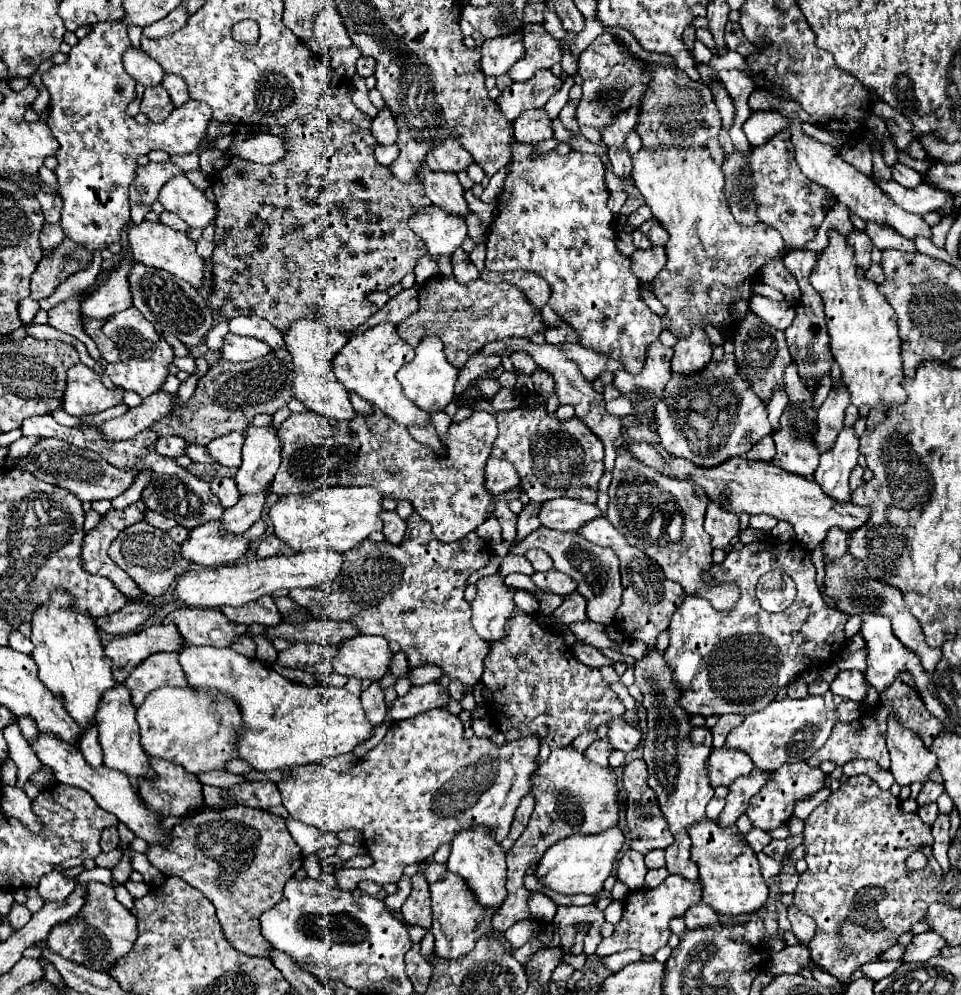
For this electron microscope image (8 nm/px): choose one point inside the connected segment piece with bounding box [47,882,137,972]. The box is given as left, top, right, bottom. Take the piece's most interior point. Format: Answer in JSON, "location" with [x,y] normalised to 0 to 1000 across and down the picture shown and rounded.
{"location":[108,935]}

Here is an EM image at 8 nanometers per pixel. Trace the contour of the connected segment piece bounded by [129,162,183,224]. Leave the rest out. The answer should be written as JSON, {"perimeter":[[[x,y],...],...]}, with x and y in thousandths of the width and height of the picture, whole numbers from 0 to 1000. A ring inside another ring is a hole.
{"perimeter":[[[180,163],[172,165],[153,165],[143,169],[143,177],[134,189],[134,201],[136,201],[136,223],[147,225],[151,215],[157,211],[157,205],[163,201],[168,187],[174,185],[180,177],[190,175],[186,167]]]}

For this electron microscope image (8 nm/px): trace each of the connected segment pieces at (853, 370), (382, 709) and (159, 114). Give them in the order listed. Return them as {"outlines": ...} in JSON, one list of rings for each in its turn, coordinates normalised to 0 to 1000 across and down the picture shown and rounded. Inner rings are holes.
{"outlines":[[[[863,231],[863,245],[854,251],[842,281],[856,302],[865,356],[875,370],[886,404],[890,408],[921,406],[923,410],[940,406],[944,394],[938,390],[940,364],[931,314],[913,291],[913,285],[902,281],[898,271],[890,265],[888,249],[881,245],[881,237],[871,231]]],[[[388,685],[382,693],[376,697],[376,708],[380,712],[380,720],[388,730],[394,730],[403,718],[403,706],[399,702],[399,693],[392,685]]],[[[163,84],[159,88],[151,88],[147,113],[153,115],[157,123],[170,123],[180,113],[180,109],[182,107],[176,98],[176,92],[168,84]]]]}

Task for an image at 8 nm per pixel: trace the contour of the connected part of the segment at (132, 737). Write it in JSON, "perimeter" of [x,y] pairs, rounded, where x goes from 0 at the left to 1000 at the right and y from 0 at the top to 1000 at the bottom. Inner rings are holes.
{"perimeter":[[[122,685],[113,695],[109,695],[105,704],[105,712],[101,714],[101,730],[103,730],[103,746],[107,750],[107,768],[130,776],[140,792],[145,792],[145,782],[159,782],[159,772],[155,768],[155,758],[147,752],[145,728],[140,724],[140,710],[136,708],[134,691]]]}

